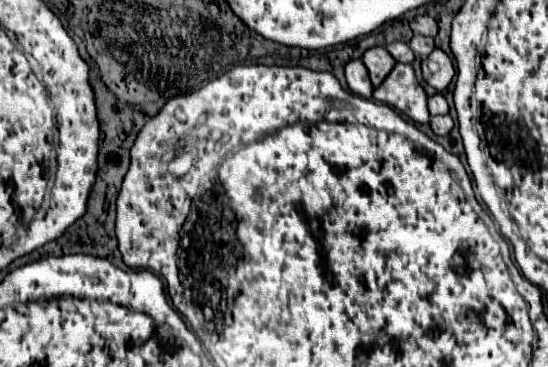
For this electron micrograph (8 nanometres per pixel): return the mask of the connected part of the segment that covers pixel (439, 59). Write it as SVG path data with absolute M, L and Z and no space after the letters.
M434 49L422 59L422 79L436 91L444 91L454 77L454 67L450 57L442 49Z

